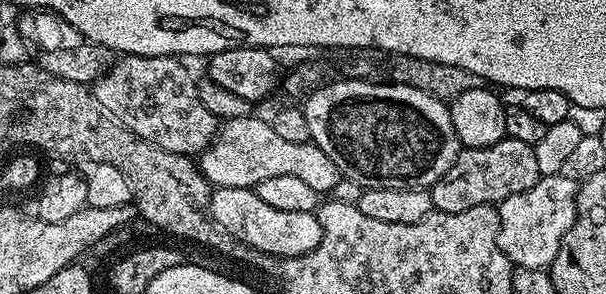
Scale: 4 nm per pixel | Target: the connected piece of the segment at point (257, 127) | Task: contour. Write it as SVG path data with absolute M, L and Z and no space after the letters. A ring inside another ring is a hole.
M246 115L239 119L231 119L224 122L217 132L217 138L199 155L199 172L209 182L210 186L221 188L247 188L253 189L263 179L275 179L275 175L296 175L303 179L303 183L309 184L318 195L332 194L333 188L342 179L339 167L331 163L331 155L323 151L312 141L303 143L290 143L288 139L282 139L274 131L268 120L260 121L254 115Z

